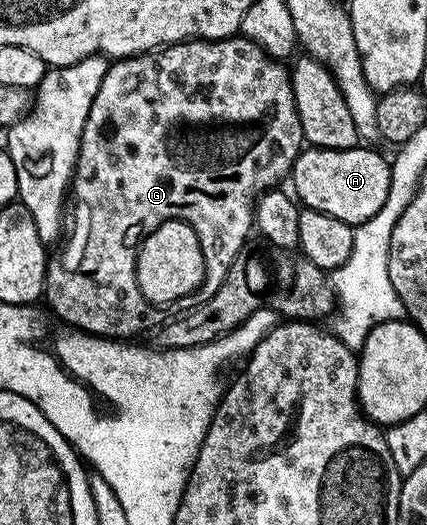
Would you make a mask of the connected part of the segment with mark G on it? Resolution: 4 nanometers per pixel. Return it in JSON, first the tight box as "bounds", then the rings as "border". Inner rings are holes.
{"bounds":[45,34,305,342],"border":[[[236,34],[224,40],[184,40],[181,44],[168,44],[153,52],[144,52],[141,56],[128,56],[125,60],[115,60],[108,67],[105,78],[101,82],[101,90],[97,90],[97,98],[93,98],[93,106],[89,110],[89,118],[85,118],[85,130],[79,143],[79,157],[75,163],[75,178],[71,182],[70,195],[75,200],[75,217],[70,217],[69,232],[71,237],[67,245],[59,253],[52,255],[47,262],[47,287],[45,300],[51,303],[50,311],[68,320],[72,329],[86,332],[89,336],[110,338],[116,342],[134,341],[134,336],[154,333],[165,323],[164,309],[156,307],[146,300],[141,290],[133,286],[133,253],[154,229],[156,225],[167,220],[183,220],[196,231],[204,252],[204,280],[193,296],[195,304],[204,304],[221,290],[221,282],[225,282],[225,274],[229,274],[229,266],[244,251],[243,243],[247,235],[253,232],[253,209],[257,197],[288,179],[295,160],[298,158],[305,141],[301,122],[297,114],[297,106],[293,98],[291,73],[278,59],[272,59],[253,41],[242,34]]]}

